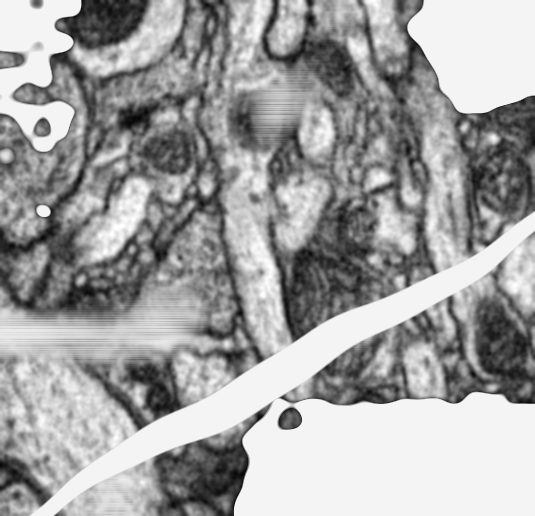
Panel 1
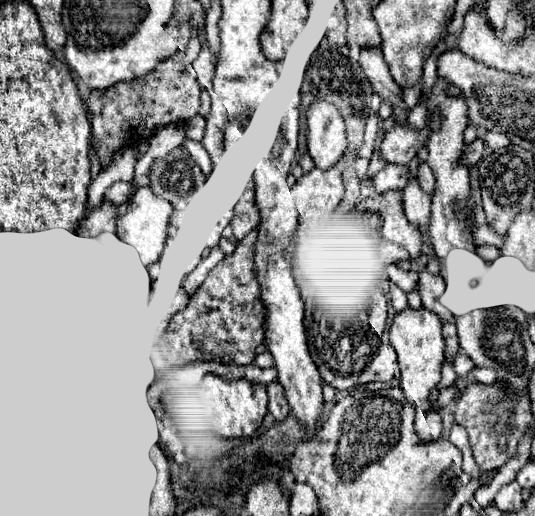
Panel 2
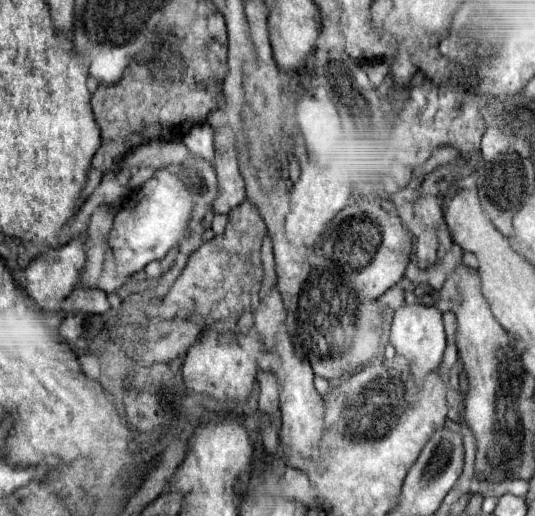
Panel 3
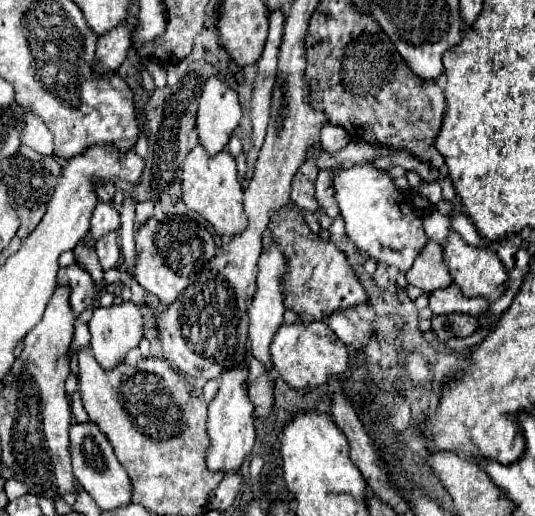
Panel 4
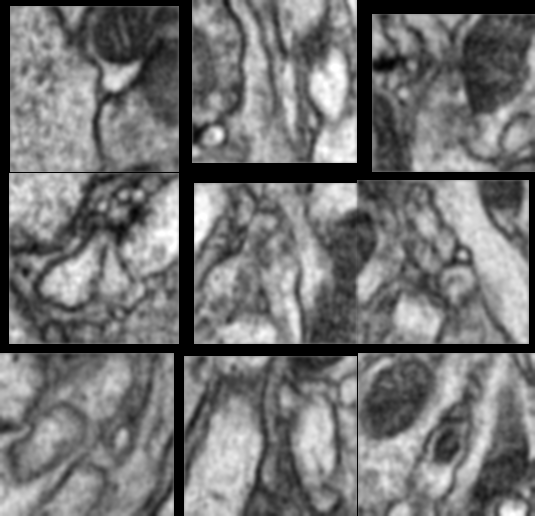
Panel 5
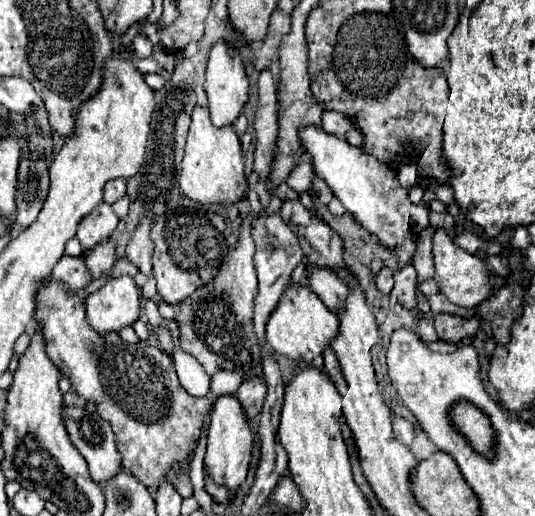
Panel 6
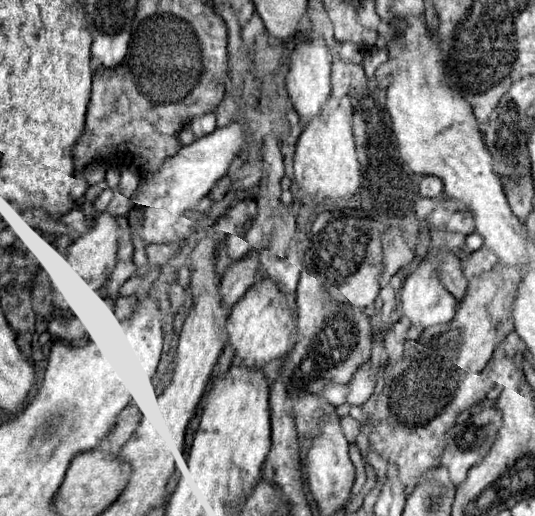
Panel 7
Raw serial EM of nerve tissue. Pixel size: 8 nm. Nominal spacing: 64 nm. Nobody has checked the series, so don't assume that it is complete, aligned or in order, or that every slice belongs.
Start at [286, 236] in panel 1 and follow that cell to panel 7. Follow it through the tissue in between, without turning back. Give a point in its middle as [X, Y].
[326, 166]

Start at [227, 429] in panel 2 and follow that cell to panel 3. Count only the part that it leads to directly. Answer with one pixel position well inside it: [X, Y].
[223, 368]

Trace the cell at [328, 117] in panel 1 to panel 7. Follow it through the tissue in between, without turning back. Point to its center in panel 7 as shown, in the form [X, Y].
[309, 81]

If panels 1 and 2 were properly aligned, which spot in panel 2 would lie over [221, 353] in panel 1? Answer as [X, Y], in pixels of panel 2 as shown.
[244, 384]

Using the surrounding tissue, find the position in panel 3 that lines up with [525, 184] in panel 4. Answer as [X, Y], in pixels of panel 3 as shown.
[9, 184]

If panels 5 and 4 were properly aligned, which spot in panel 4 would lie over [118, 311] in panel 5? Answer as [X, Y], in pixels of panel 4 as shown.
[423, 299]

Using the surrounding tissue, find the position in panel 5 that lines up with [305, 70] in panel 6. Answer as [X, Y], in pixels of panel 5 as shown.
[244, 81]

